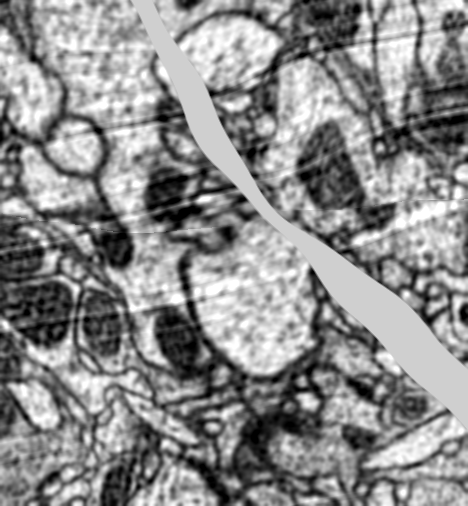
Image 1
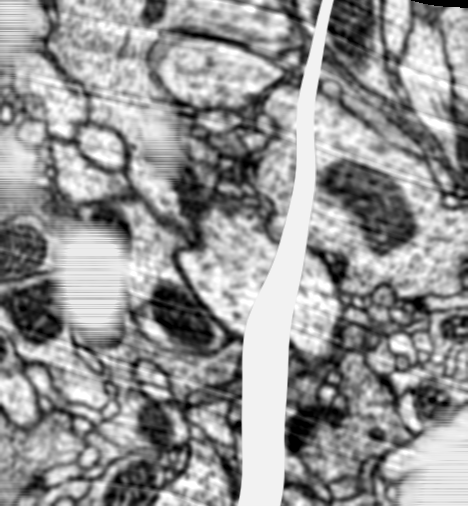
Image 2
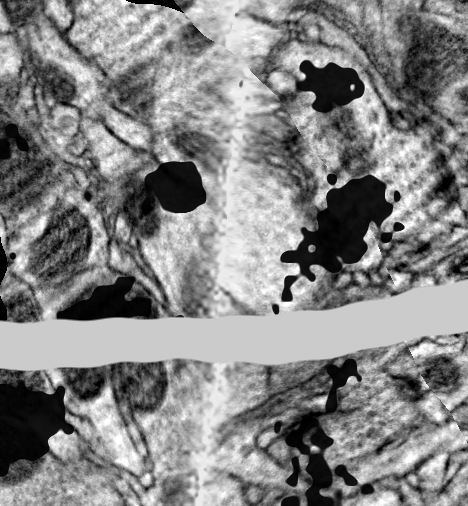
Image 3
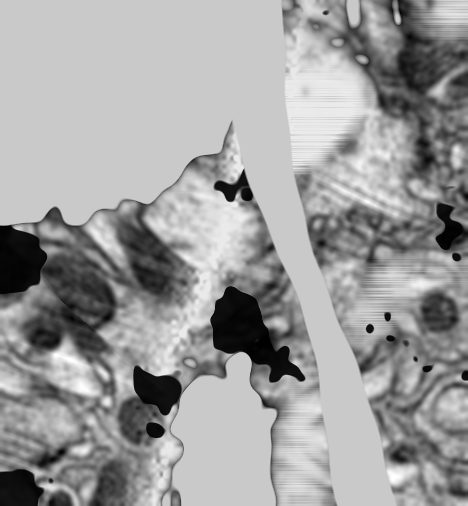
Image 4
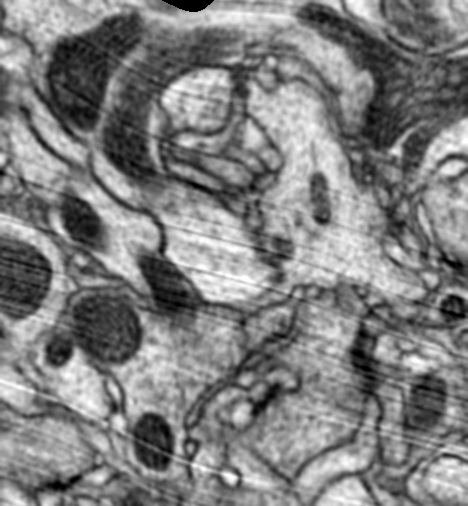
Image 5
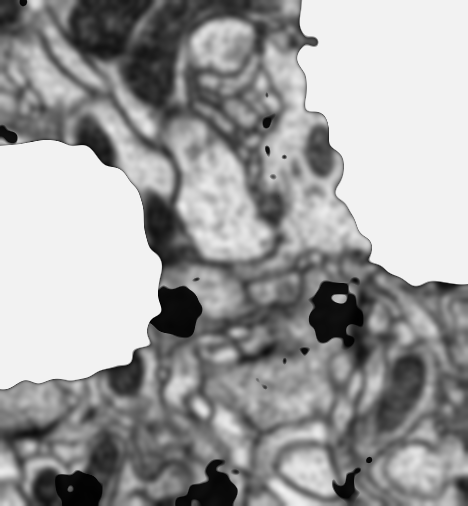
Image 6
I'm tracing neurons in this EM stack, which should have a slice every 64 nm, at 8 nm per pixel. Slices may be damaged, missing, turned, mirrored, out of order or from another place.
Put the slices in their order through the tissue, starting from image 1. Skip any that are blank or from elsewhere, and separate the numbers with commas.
1, 2, 3, 4, 5, 6

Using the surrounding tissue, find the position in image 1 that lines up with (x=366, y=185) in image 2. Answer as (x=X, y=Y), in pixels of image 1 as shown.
(x=324, y=155)

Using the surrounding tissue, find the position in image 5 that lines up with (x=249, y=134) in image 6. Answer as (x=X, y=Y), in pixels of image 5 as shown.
(x=245, y=192)

